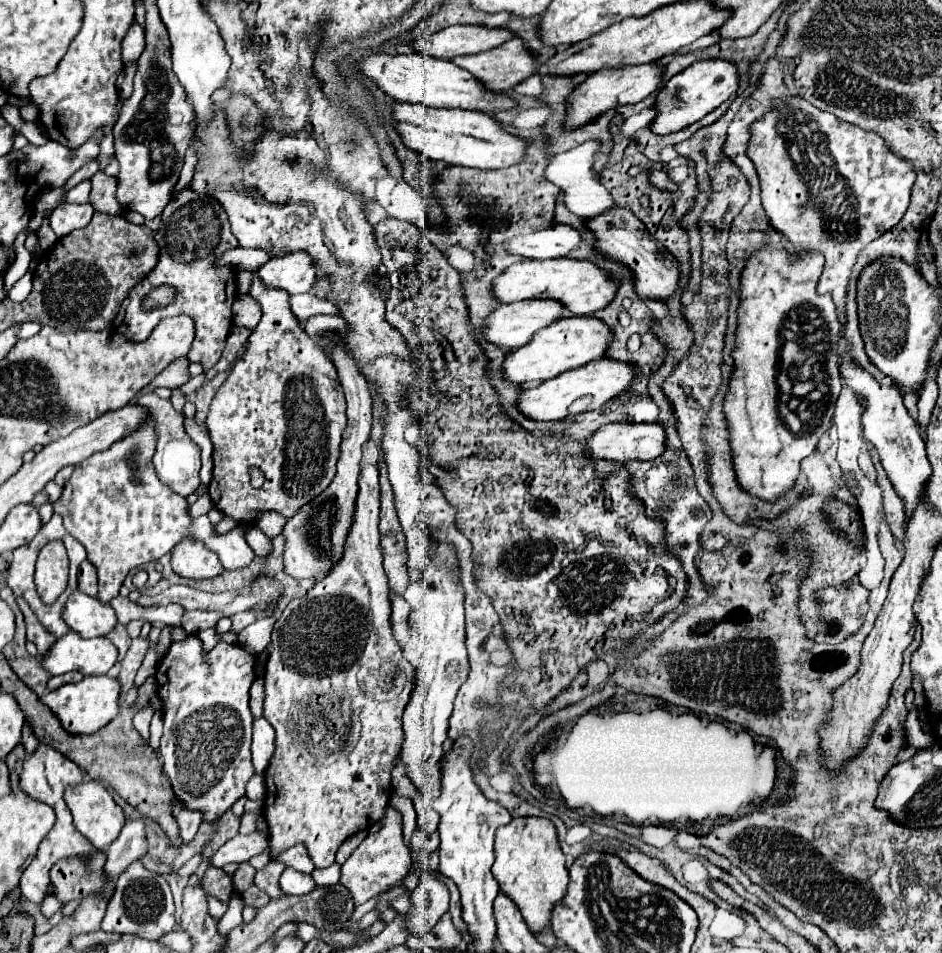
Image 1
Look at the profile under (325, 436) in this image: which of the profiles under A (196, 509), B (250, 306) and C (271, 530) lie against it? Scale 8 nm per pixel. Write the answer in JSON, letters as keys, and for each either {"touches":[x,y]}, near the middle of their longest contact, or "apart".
{"A":{"touches":[211,500]},"B":{"touches":[260,309]},"C":{"touches":[270,511]}}

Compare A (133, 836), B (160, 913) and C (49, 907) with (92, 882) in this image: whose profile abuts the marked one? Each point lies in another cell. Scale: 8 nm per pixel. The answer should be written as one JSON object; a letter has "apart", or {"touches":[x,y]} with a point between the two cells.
{"A":{"touches":[105,870]},"B":{"touches":[114,892]},"C":{"touches":[58,899]}}

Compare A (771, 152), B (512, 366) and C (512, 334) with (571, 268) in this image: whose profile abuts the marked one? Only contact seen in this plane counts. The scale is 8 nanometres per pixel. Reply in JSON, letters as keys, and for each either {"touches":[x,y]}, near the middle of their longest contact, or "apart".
{"A":"apart","B":{"touches":[579,315]},"C":{"touches":[538,299]}}

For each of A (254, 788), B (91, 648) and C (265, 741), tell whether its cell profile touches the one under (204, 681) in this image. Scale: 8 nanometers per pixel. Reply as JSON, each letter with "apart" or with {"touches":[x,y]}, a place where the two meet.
{"A":{"touches":[247,782]},"B":"apart","C":{"touches":[250,745]}}

